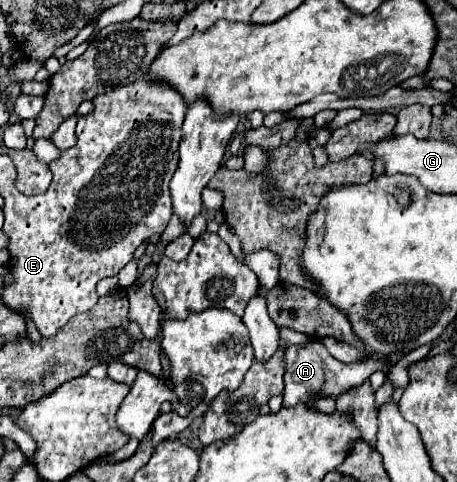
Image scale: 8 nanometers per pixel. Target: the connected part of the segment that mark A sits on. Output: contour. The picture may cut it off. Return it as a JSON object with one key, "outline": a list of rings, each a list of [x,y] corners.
{"outline":[[[313,340],[303,346],[287,346],[285,354],[285,392],[283,392],[283,408],[293,408],[297,404],[305,404],[315,408],[315,398],[339,398],[341,394],[349,392],[351,388],[363,384],[375,370],[387,372],[391,366],[385,366],[383,360],[361,360],[361,362],[339,362],[335,360],[327,348]]]}

